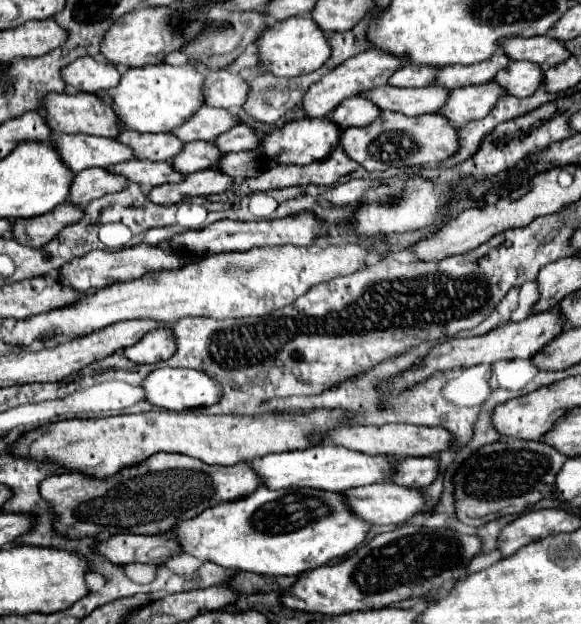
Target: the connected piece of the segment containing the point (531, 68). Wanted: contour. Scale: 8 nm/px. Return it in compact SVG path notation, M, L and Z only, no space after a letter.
M510 62L506 70L500 70L494 80L498 86L502 86L510 96L524 98L534 94L538 88L542 88L544 70L538 64L532 62Z

